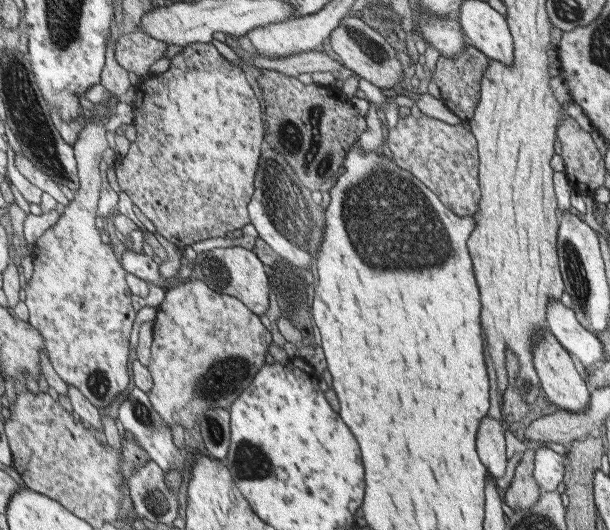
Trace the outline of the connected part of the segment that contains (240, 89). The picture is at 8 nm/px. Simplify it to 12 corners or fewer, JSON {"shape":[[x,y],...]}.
{"shape":[[184,46],[137,84],[113,168],[180,250],[250,223],[263,124]]}

